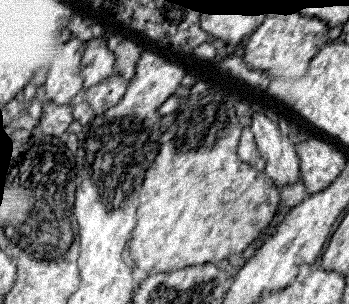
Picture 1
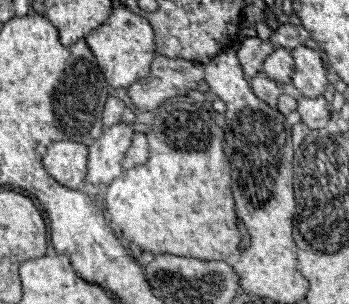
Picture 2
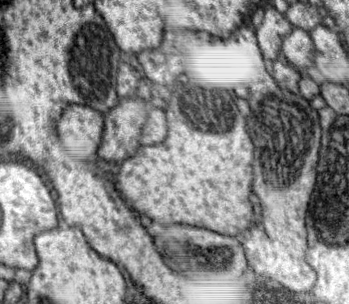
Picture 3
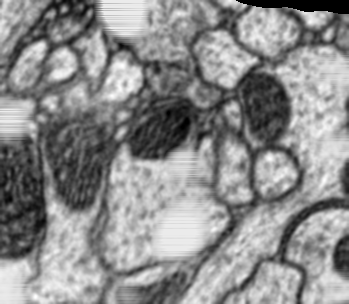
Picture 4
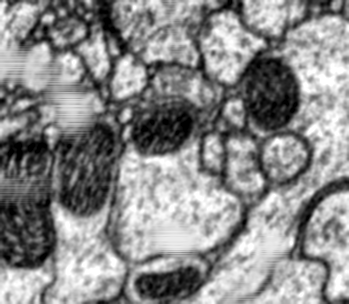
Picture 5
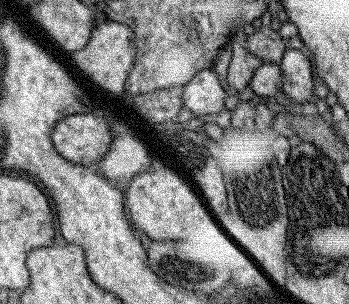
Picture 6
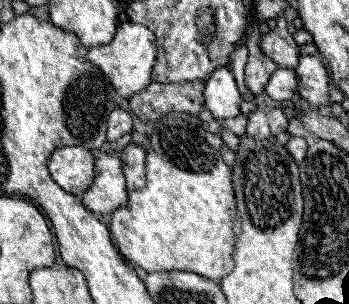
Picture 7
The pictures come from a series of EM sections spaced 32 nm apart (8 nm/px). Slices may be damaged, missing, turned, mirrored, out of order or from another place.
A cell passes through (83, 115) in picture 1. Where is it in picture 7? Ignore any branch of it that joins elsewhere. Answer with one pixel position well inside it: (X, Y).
(278, 122)

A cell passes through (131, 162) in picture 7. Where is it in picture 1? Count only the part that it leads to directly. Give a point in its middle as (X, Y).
(248, 152)

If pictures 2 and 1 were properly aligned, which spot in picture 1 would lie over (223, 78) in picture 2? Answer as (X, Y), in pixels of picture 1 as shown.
(161, 77)

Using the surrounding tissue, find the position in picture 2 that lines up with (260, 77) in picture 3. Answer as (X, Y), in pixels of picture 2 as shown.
(240, 95)

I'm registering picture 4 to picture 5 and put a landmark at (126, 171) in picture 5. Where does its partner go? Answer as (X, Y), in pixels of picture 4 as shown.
(117, 171)

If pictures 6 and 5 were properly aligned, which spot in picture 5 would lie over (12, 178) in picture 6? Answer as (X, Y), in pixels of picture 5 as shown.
(344, 191)

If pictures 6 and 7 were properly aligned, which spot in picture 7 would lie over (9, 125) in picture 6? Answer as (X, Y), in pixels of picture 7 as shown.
(10, 155)

